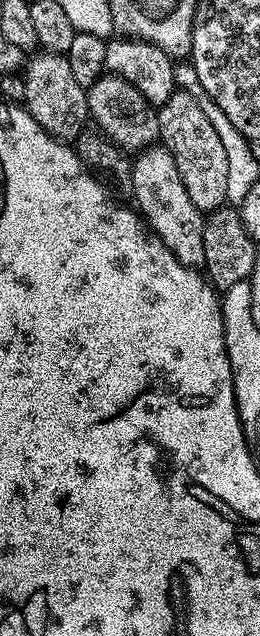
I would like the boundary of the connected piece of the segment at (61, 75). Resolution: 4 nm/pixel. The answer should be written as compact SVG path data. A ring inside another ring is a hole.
M38 50L28 57L23 69L26 96L23 106L51 134L62 142L76 141L78 134L90 123L87 88L75 80L65 54Z

